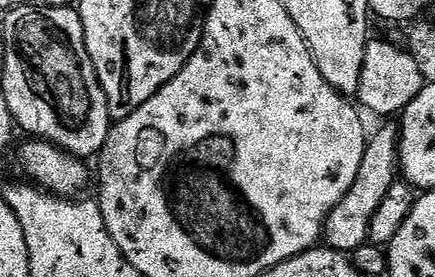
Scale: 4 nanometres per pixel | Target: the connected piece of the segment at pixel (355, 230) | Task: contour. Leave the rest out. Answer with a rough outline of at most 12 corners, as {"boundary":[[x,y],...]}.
{"boundary":[[371,133],[353,187],[321,237],[338,253],[368,244],[369,219],[397,181],[397,137]]}

